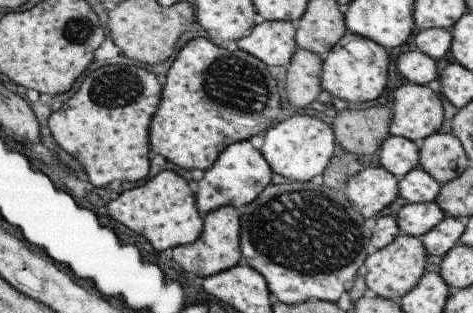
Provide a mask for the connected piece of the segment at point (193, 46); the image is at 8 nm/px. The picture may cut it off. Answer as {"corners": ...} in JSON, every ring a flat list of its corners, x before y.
{"corners":[[205,37,195,38,179,50,166,77,159,108,149,126,149,142,155,154,161,154,179,168,209,170,227,146,265,133,281,112,278,82,269,74,265,62,245,50,231,52,221,48]]}

